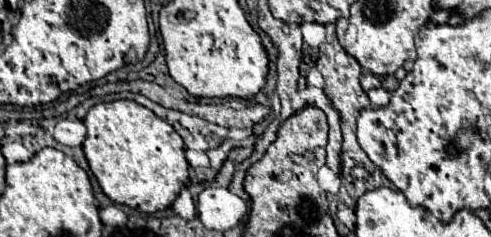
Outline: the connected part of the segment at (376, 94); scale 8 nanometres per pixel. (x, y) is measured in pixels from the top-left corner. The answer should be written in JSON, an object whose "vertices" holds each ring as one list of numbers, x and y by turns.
{"vertices":[[374,88,368,92,368,98,372,100,374,106,386,106,390,102,390,92,384,88]]}

